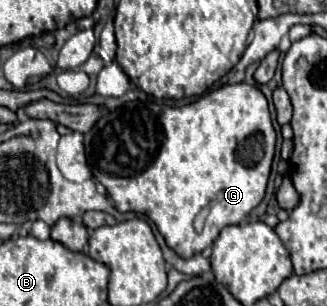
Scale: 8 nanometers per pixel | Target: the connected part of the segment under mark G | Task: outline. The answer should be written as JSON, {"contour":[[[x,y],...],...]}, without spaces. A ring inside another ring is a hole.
{"contour":[[[239,82],[239,84],[219,86],[213,92],[207,92],[199,100],[185,104],[185,106],[167,106],[167,104],[157,104],[153,100],[147,100],[147,102],[135,100],[135,102],[125,102],[117,110],[103,110],[97,124],[85,134],[85,150],[87,150],[87,162],[89,162],[93,176],[107,188],[107,194],[113,198],[115,208],[119,212],[145,214],[147,218],[151,218],[155,222],[155,226],[159,228],[159,232],[163,234],[163,238],[165,238],[165,242],[171,250],[175,250],[179,256],[193,256],[195,252],[203,252],[207,246],[211,246],[225,226],[239,224],[263,200],[265,186],[267,186],[269,172],[271,172],[273,154],[275,154],[275,138],[277,138],[277,134],[275,134],[275,128],[273,128],[273,122],[271,122],[267,98],[263,96],[263,92],[257,86],[249,86],[245,82]],[[205,208],[207,208],[207,222],[203,226],[203,232],[197,234],[193,230],[193,218]]]}

